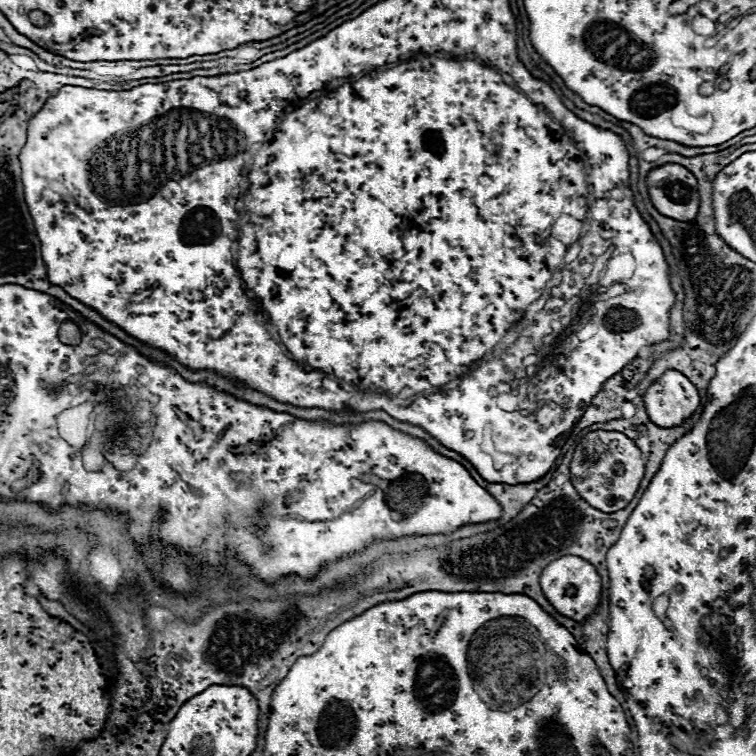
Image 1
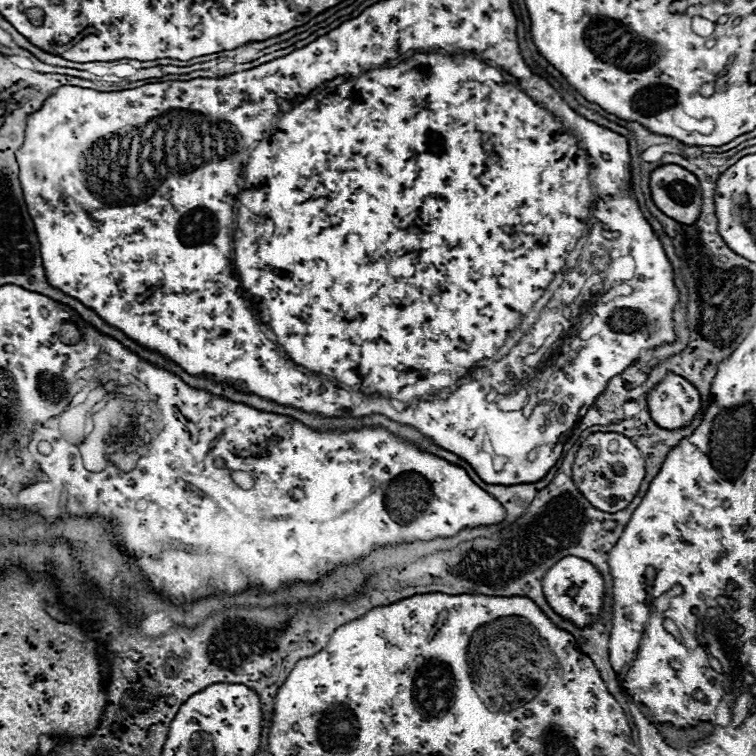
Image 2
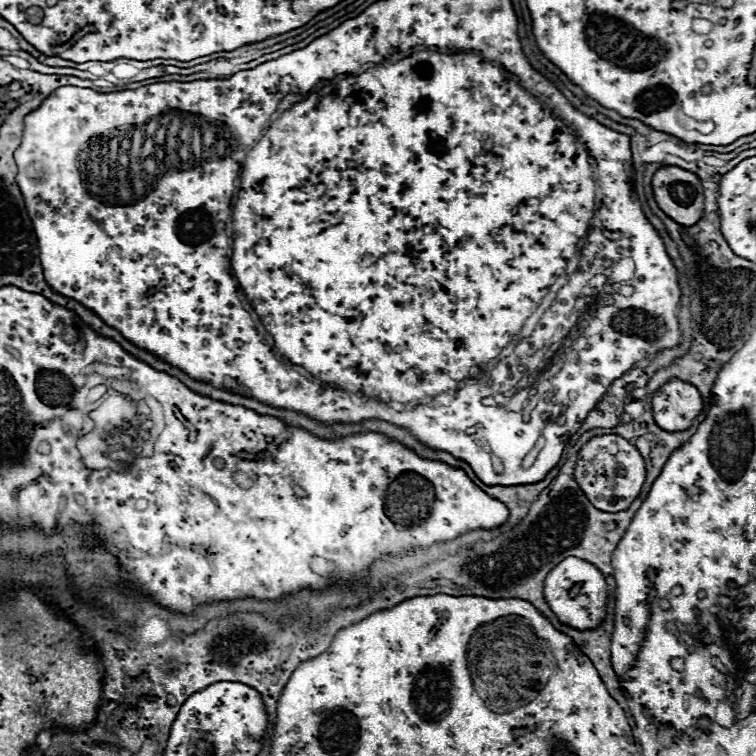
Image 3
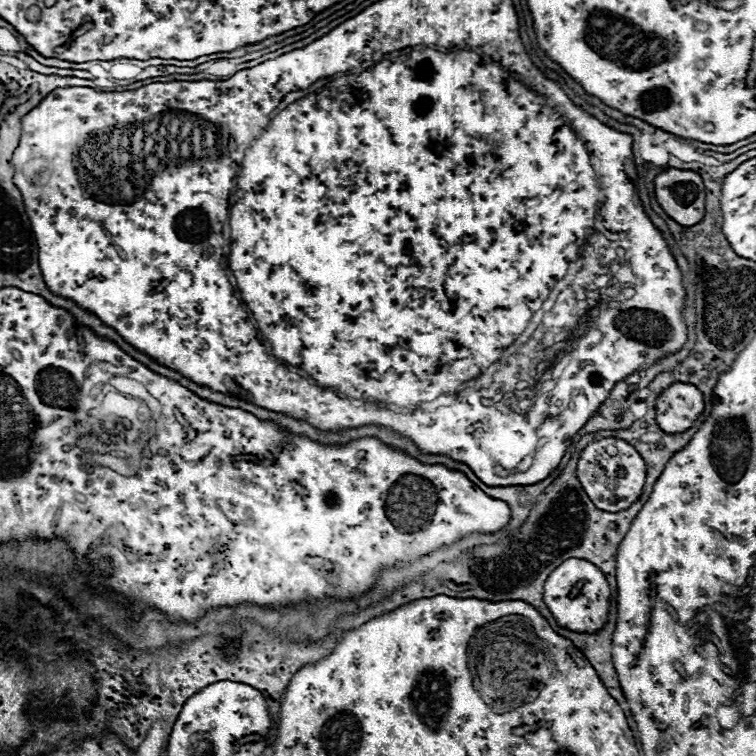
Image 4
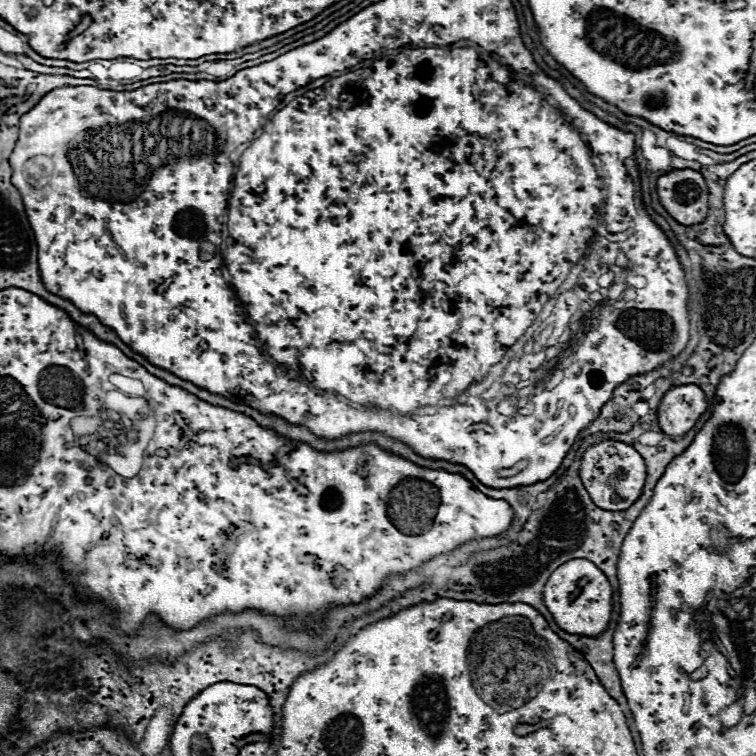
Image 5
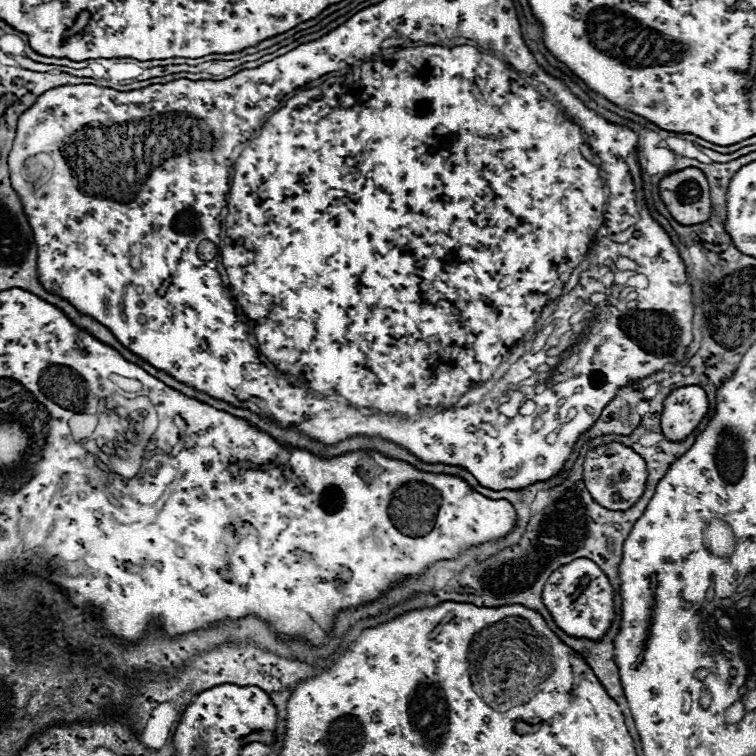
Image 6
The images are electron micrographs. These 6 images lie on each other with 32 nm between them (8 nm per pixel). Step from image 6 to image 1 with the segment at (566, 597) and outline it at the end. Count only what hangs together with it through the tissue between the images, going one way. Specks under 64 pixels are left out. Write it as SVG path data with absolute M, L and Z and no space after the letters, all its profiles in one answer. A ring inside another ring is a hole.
M560 556L556 560L552 560L540 574L540 586L544 596L548 598L548 602L564 616L584 622L588 618L588 614L592 614L598 606L600 600L600 590L602 590L602 582L600 576L596 574L594 566L578 556Z

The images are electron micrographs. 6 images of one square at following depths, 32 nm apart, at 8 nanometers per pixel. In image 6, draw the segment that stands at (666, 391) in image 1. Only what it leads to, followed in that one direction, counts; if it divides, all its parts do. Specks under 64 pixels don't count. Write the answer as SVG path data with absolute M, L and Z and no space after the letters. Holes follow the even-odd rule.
M698 386L674 388L660 412L660 426L666 438L684 440L708 412L706 392Z

